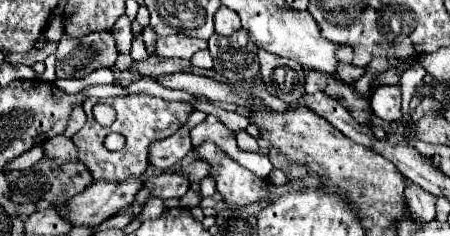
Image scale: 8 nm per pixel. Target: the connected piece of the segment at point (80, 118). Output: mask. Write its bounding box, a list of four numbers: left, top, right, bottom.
[64,106,86,138]

